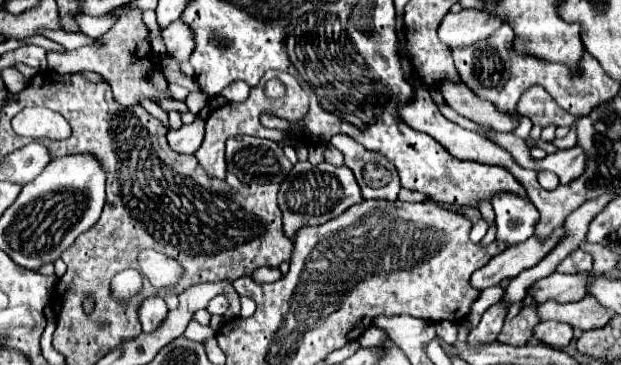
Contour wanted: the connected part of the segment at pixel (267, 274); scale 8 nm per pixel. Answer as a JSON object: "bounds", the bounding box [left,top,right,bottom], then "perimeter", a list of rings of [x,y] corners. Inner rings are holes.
{"bounds":[252,269,282,283],"perimeter":[[[256,269],[254,273],[252,273],[252,279],[256,281],[256,283],[270,283],[270,281],[278,281],[282,277],[282,273],[278,271],[278,269]]]}

